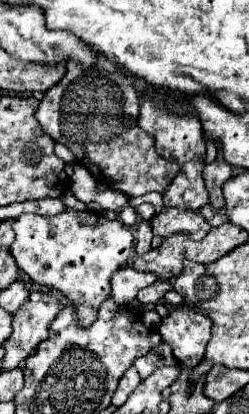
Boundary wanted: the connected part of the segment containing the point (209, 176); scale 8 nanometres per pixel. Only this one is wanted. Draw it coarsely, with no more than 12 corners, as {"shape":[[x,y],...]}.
{"shape":[[222,159],[204,167],[208,203],[224,207],[222,185],[232,167]]}

